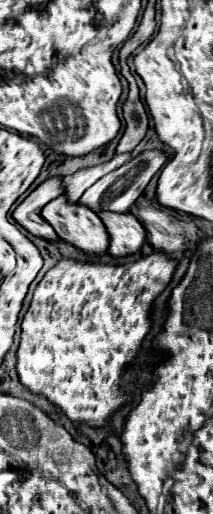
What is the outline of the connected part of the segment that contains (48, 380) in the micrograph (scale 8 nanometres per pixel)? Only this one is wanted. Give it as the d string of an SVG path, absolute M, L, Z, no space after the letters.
M152 252L122 266L62 258L40 280L22 322L22 340L16 352L16 372L22 386L32 394L50 400L50 404L60 408L70 422L102 430L106 420L132 400L132 396L120 386L120 376L138 356L140 346L152 328L152 304L172 282L176 266L176 260L166 252Z

